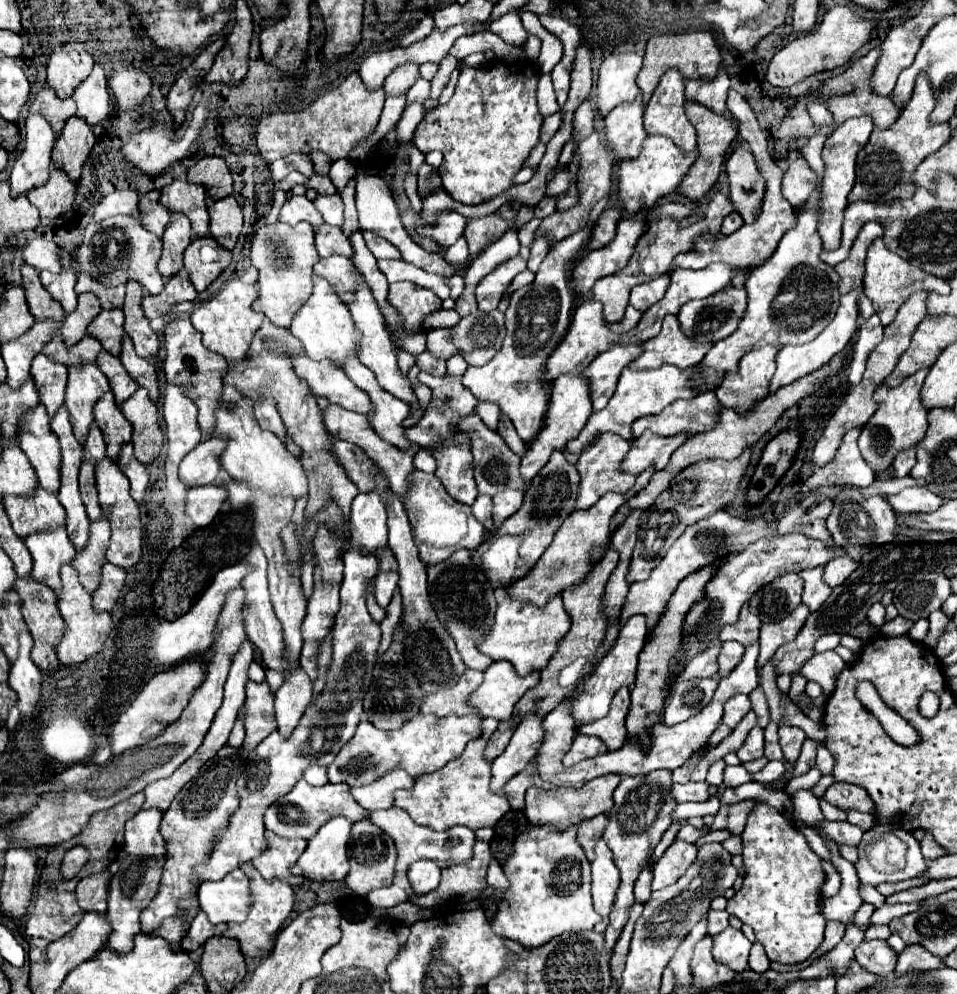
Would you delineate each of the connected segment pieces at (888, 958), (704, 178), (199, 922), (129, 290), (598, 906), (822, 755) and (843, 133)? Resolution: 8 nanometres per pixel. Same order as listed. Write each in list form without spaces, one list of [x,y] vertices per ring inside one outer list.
[[[864,940],[856,948],[856,962],[866,968],[866,972],[874,972],[876,976],[890,976],[894,972],[896,958],[896,952],[886,940]]]
[[[686,100],[686,114],[690,118],[690,122],[694,124],[696,128],[696,134],[698,134],[698,158],[696,158],[696,164],[690,168],[690,172],[686,174],[686,178],[682,180],[682,184],[678,186],[678,192],[684,194],[686,198],[690,200],[700,200],[706,196],[706,192],[714,186],[714,182],[718,180],[718,174],[720,174],[720,166],[724,162],[724,156],[726,156],[726,150],[730,146],[730,142],[736,138],[738,130],[734,126],[734,122],[726,116],[718,116],[714,114],[710,108],[694,102],[694,100]]]
[[[198,912],[196,918],[192,920],[192,926],[190,926],[188,934],[186,934],[186,936],[182,938],[182,942],[180,942],[180,944],[182,944],[182,950],[184,950],[184,952],[192,952],[192,950],[196,950],[198,946],[202,946],[208,938],[220,936],[224,930],[226,930],[226,924],[214,926],[214,924],[208,922],[208,918],[206,918],[204,912]]]
[[[128,280],[126,282],[126,300],[124,300],[124,332],[132,338],[136,354],[142,358],[154,356],[158,352],[158,336],[150,330],[148,318],[144,316],[142,308],[140,308],[140,300],[144,296],[142,286],[136,280]]]
[[[600,838],[596,848],[596,858],[592,862],[592,898],[594,898],[594,910],[602,916],[602,922],[594,926],[596,932],[604,932],[608,926],[608,914],[620,884],[620,872],[614,864],[612,850],[608,844]]]
[[[820,745],[817,749],[816,754],[816,765],[820,770],[822,770],[822,774],[828,774],[828,772],[832,772],[832,768],[835,765],[835,759],[830,753],[830,751],[824,745]]]
[[[858,116],[850,118],[844,124],[836,126],[834,132],[828,136],[822,158],[826,164],[824,178],[822,178],[822,204],[820,204],[820,222],[818,222],[818,232],[822,236],[824,248],[834,250],[840,244],[840,228],[842,228],[842,216],[848,206],[848,194],[854,186],[856,180],[856,154],[864,148],[866,140],[870,138],[870,132],[874,128],[874,122],[870,116]]]

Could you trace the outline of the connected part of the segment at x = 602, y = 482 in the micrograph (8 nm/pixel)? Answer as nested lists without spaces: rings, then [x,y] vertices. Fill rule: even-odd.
[[[600,434],[594,444],[590,444],[582,454],[580,454],[580,460],[578,460],[578,472],[580,472],[580,494],[578,494],[578,500],[576,500],[576,506],[586,510],[590,508],[598,498],[602,498],[606,492],[626,492],[630,490],[630,486],[634,486],[634,476],[632,474],[626,474],[622,472],[620,464],[622,460],[626,458],[628,450],[630,450],[630,440],[624,440],[616,434]]]

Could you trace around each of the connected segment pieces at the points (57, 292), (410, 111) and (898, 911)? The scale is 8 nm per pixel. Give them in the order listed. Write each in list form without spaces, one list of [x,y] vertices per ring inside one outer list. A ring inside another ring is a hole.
[[[60,250],[60,272],[48,272],[42,270],[40,272],[40,280],[46,286],[46,290],[62,304],[62,308],[70,314],[76,308],[76,300],[78,294],[74,292],[74,284],[76,284],[76,272],[72,268],[72,260],[70,254],[66,250]]]
[[[412,102],[408,108],[404,108],[404,114],[400,118],[400,122],[396,124],[396,140],[402,144],[408,144],[414,136],[414,130],[418,126],[418,122],[424,116],[424,104],[422,102]]]
[[[910,902],[910,904],[884,904],[882,908],[878,908],[872,918],[870,918],[870,924],[888,924],[890,920],[894,918],[900,918],[900,916],[906,916],[914,910],[920,908],[920,902]]]

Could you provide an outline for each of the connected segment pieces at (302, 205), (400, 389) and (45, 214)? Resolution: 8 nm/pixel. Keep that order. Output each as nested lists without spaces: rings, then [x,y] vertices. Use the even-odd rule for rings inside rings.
[[[290,196],[284,202],[282,210],[280,210],[280,222],[296,226],[302,220],[310,222],[316,228],[324,222],[322,216],[320,216],[320,212],[314,208],[314,204],[306,196]]]
[[[358,284],[356,290],[354,290],[354,300],[346,304],[350,314],[352,314],[352,320],[356,324],[356,328],[360,330],[362,338],[360,338],[360,346],[358,346],[358,360],[368,366],[374,374],[376,374],[376,380],[378,384],[390,392],[392,396],[396,396],[398,400],[402,400],[404,404],[408,406],[418,406],[418,398],[414,394],[414,388],[408,380],[406,374],[400,372],[398,368],[398,362],[396,362],[396,352],[394,352],[394,340],[390,338],[390,332],[386,328],[386,322],[384,322],[384,316],[380,314],[380,308],[372,296],[372,290],[364,284]]]
[[[54,162],[50,164],[48,182],[28,192],[30,202],[40,210],[42,224],[48,224],[48,220],[54,220],[66,210],[70,210],[74,196],[76,196],[76,182],[70,180],[70,176]]]

